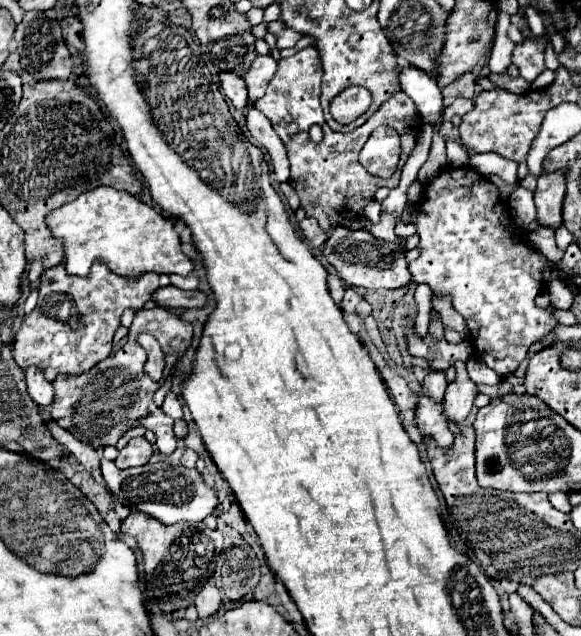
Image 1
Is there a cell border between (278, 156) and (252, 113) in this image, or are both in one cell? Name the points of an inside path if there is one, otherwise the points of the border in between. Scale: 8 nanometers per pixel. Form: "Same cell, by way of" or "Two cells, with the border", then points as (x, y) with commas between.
Same cell, by way of (267, 132)

